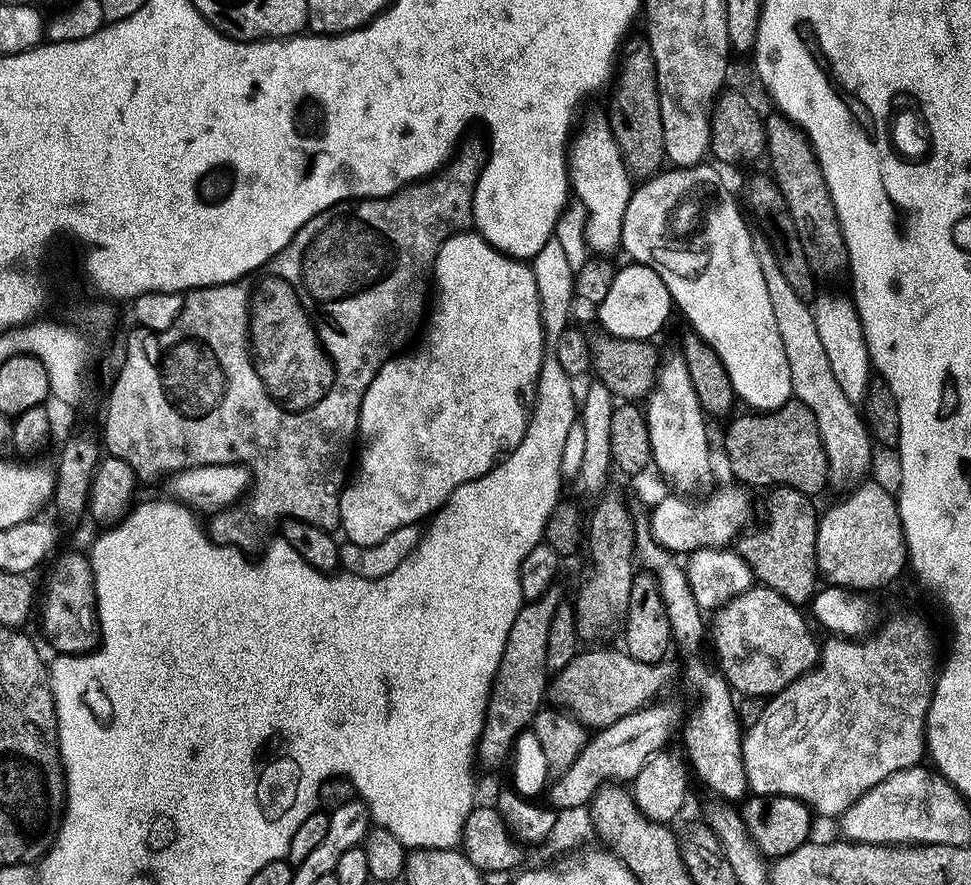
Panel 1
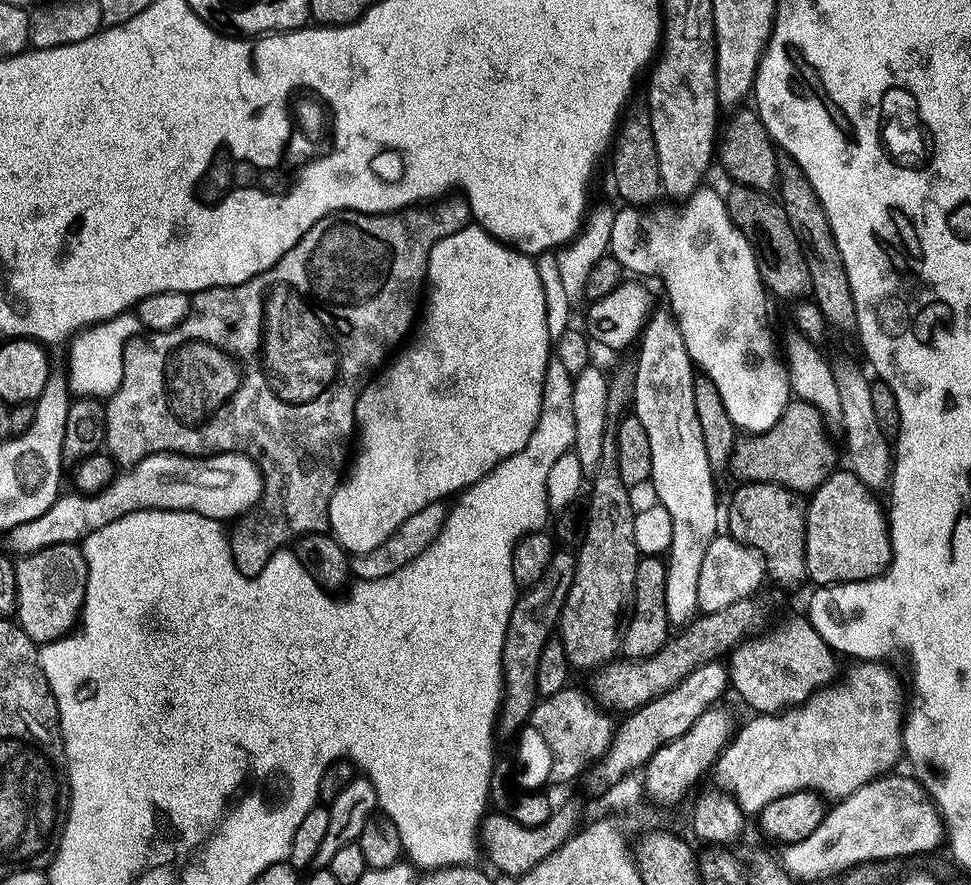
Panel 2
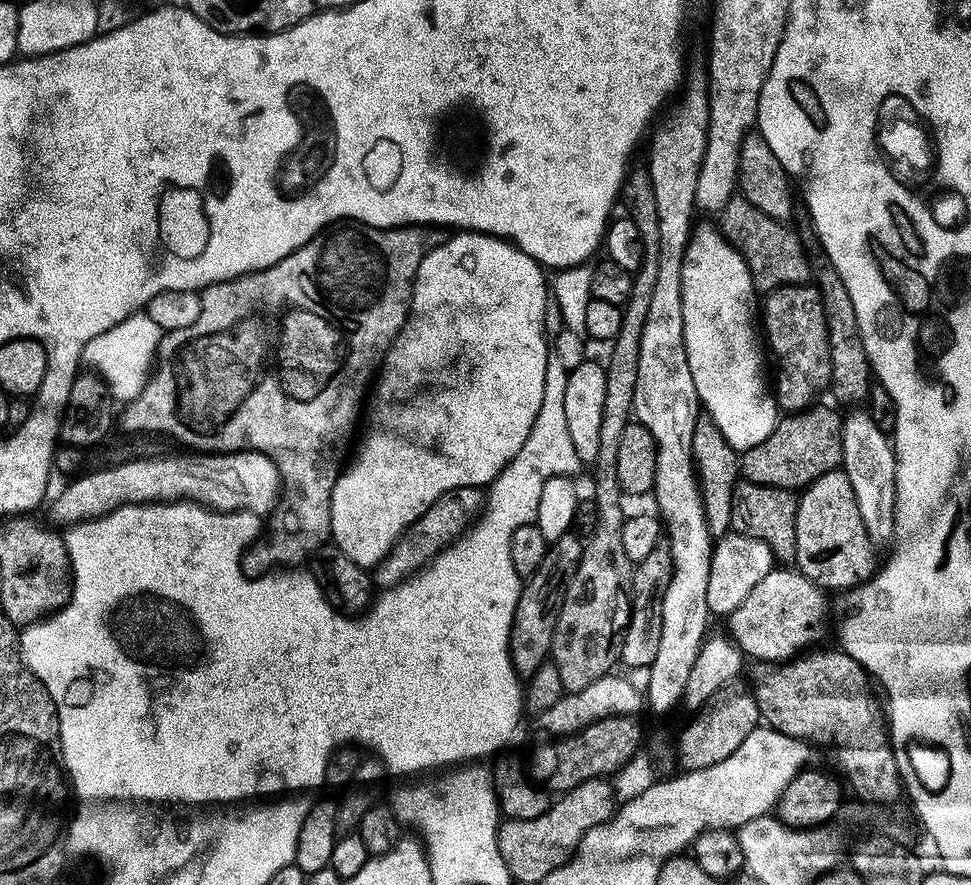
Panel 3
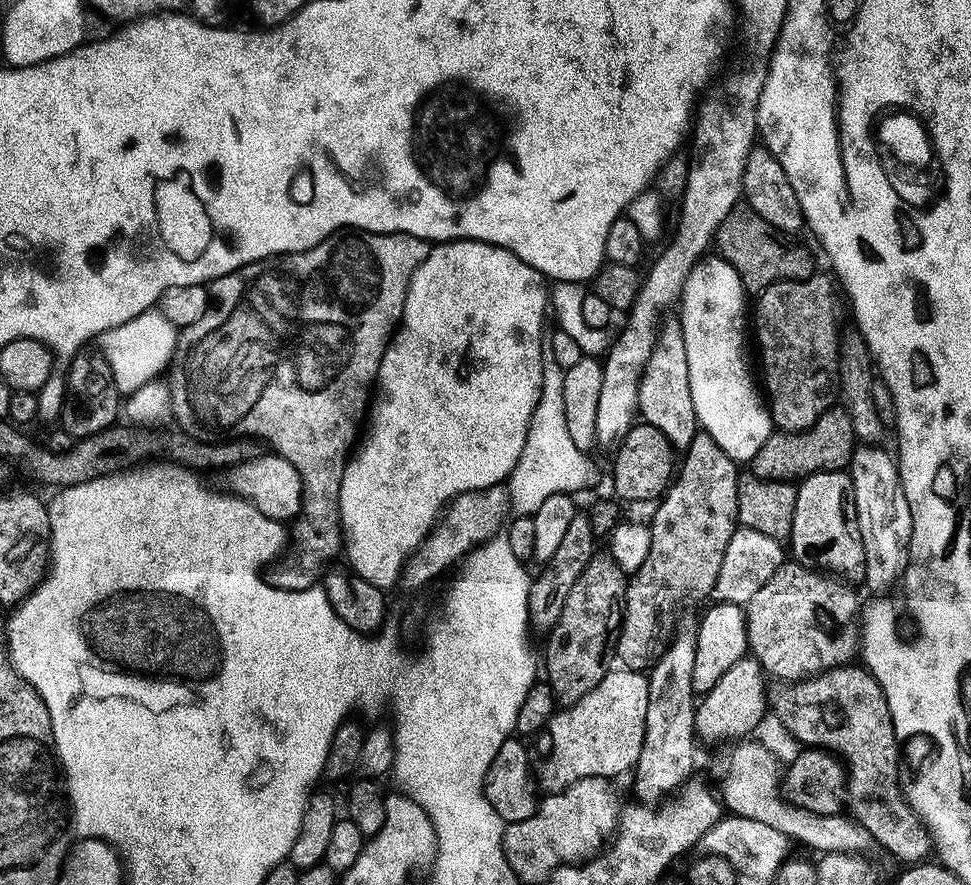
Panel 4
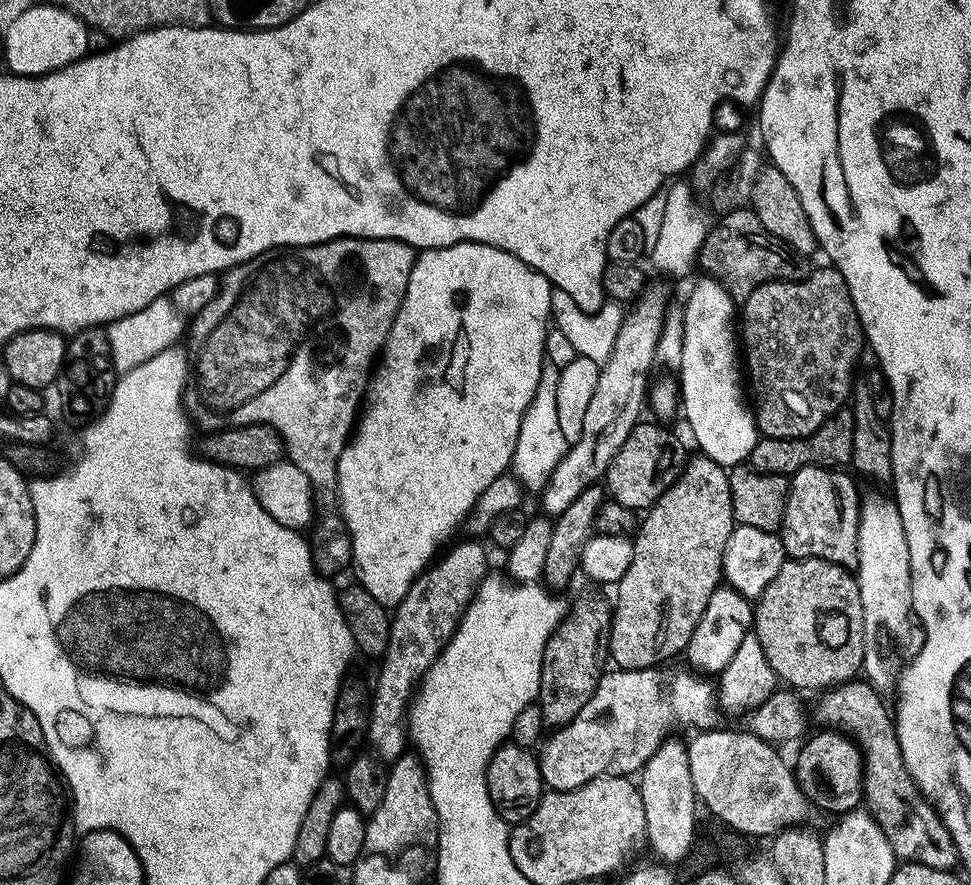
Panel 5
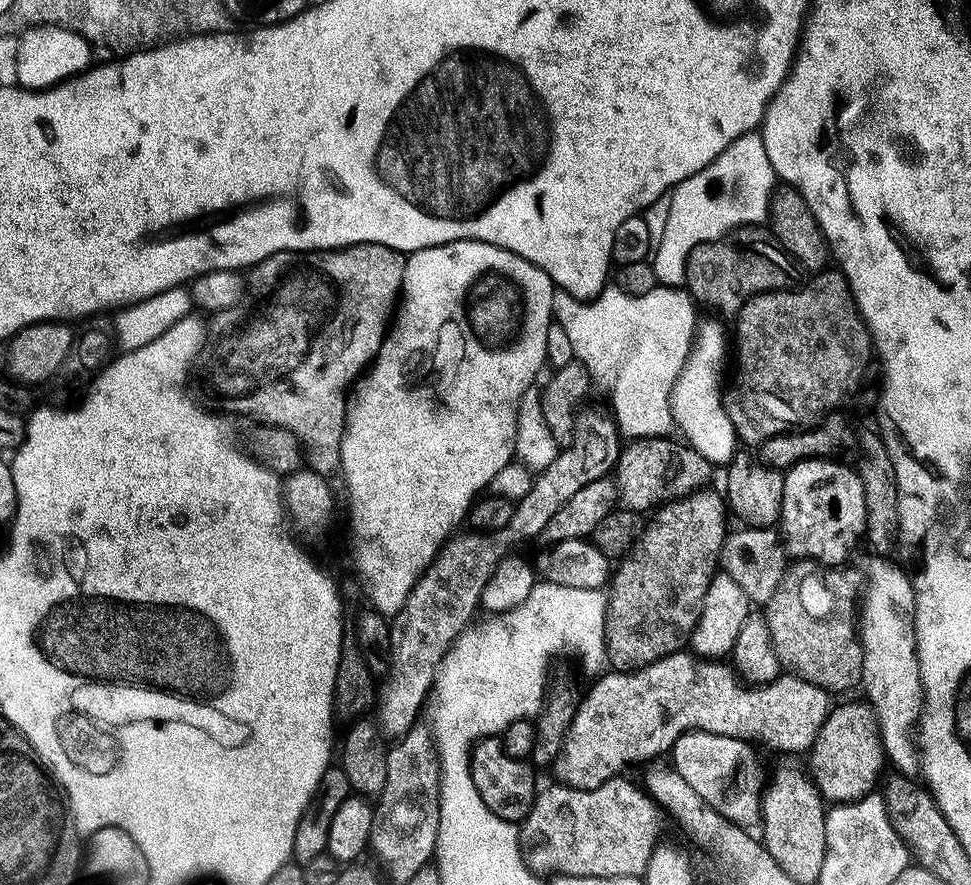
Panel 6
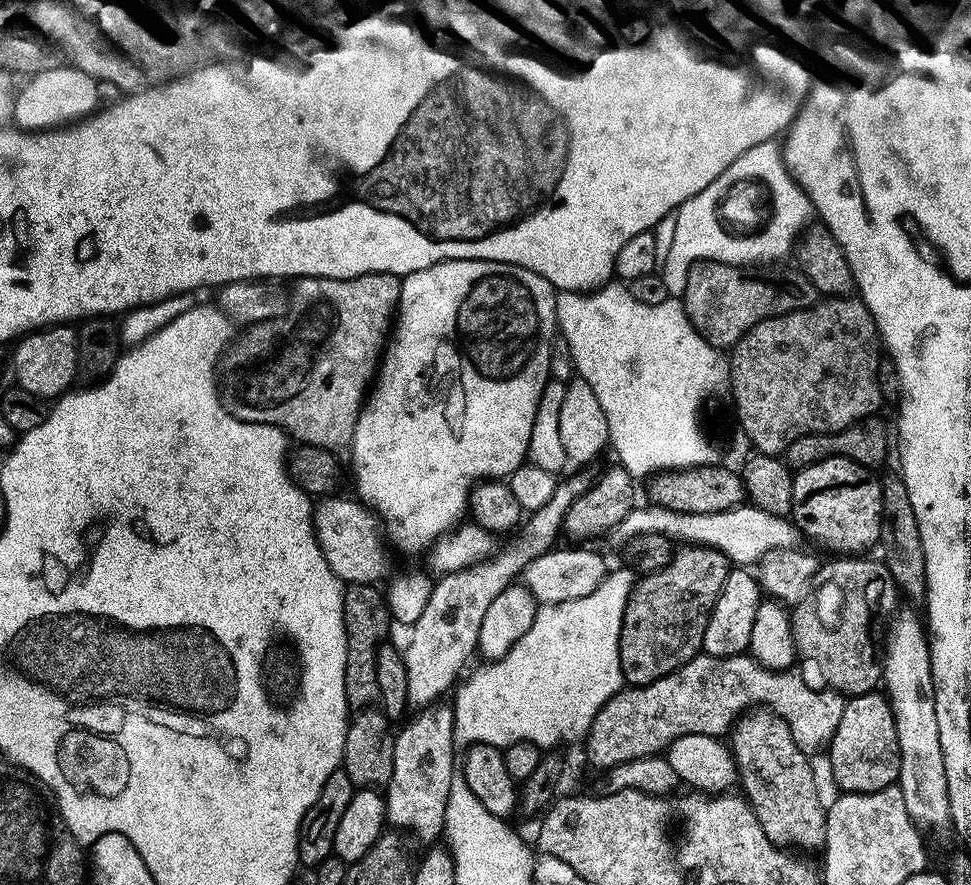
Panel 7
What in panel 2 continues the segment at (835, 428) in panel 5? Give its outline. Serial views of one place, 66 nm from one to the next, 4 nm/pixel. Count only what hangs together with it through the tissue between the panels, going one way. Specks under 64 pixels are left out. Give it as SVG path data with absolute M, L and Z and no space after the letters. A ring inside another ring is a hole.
M797 398L789 399L786 410L782 410L782 418L770 426L765 432L744 434L737 439L732 448L732 456L728 459L728 468L737 476L737 481L749 484L777 484L789 488L791 492L811 494L816 491L832 472L837 471L836 454L838 458L838 444L832 441L832 433L822 414L810 402Z

